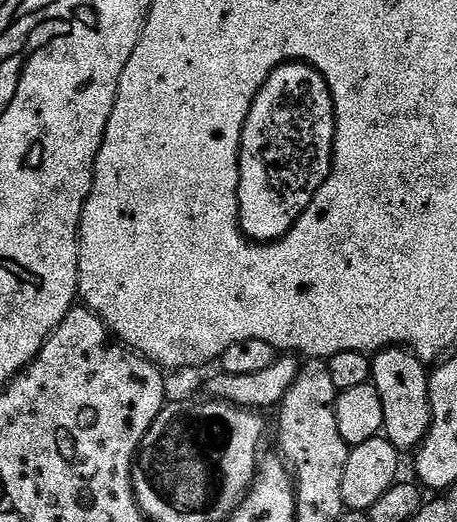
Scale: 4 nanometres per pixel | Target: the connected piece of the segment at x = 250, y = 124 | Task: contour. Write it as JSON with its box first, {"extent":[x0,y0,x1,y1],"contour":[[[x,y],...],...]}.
{"extent":[238,64,335,243],"contour":[[[281,64],[257,92],[245,119],[238,162],[238,214],[242,232],[257,243],[273,243],[291,231],[316,190],[327,180],[333,164],[335,110],[327,82],[310,64]]]}

